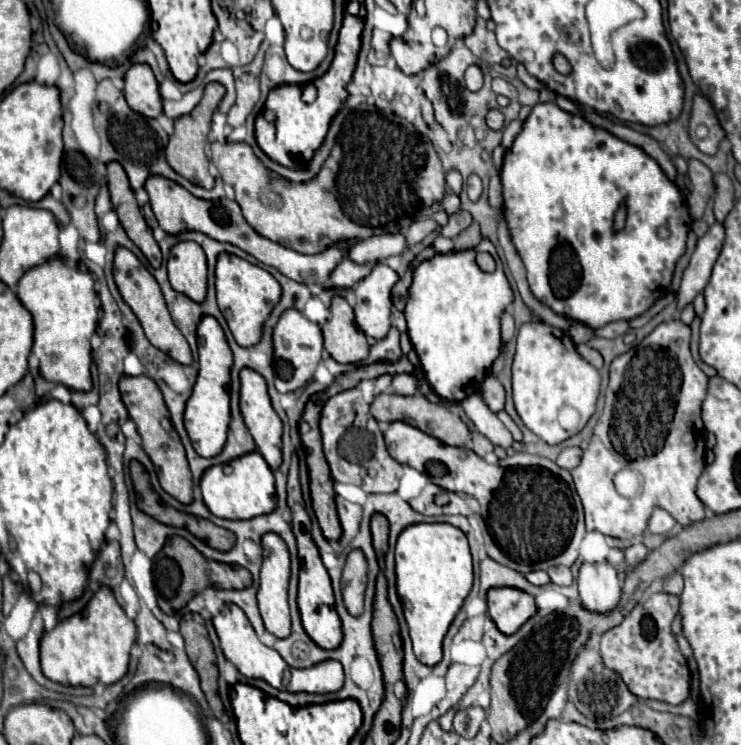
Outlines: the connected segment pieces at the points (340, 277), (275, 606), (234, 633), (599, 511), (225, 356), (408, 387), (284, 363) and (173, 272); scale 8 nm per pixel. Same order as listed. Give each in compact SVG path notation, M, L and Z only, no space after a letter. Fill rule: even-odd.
M344 259L344 261L334 269L334 273L330 275L330 279L332 279L334 285L340 287L340 289L352 289L352 285L360 283L370 271L372 271L372 263L356 265L356 263L352 263L350 259Z
M266 533L262 537L264 547L264 563L260 573L260 589L258 589L258 607L264 619L264 627L284 639L290 633L290 609L288 609L288 579L290 579L290 553L286 543L276 533Z
M226 605L216 617L214 617L214 629L218 633L218 639L220 639L220 647L226 655L226 659L230 663L234 663L238 667L238 671L248 677L248 679L262 679L266 681L268 685L280 689L280 681L284 677L284 669L286 663L284 659L270 647L266 647L264 643L260 643L260 639L256 637L248 617L244 615L244 611L238 607L238 605Z
M680 319L658 325L640 345L628 353L616 357L610 365L610 383L606 389L606 409L600 417L600 427L594 429L588 449L582 461L572 469L576 491L584 505L586 529L600 531L610 537L634 539L644 535L652 509L658 505L666 509L682 527L692 521L704 519L704 505L696 497L696 483L704 471L704 423L700 419L702 401L706 397L708 377L700 371L690 355L690 327ZM622 469L640 471L644 477L644 489L638 497L624 497L614 487L614 475Z
M202 317L198 325L198 355L200 355L200 371L194 391L186 403L184 425L190 435L190 441L202 457L216 457L220 449L224 449L224 441L228 437L228 421L230 421L230 369L232 369L232 351L228 349L228 341L220 323L214 317Z
M420 367L414 369L414 373L402 373L402 375L396 375L392 379L392 385L396 389L396 393L400 395L416 395L418 391L418 375L422 373Z
M288 309L280 317L280 321L274 329L276 389L280 393L292 393L292 391L304 387L312 379L320 359L322 359L322 329L316 323L308 321L300 311Z
M182 241L172 247L168 259L168 277L176 291L196 303L202 303L208 293L208 267L204 251L194 241Z

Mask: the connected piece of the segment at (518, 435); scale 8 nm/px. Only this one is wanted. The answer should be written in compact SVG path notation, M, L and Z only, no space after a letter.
M500 411L500 413L498 413L498 417L500 417L500 421L510 429L510 433L512 433L514 441L522 441L522 431L520 431L520 429L518 429L518 425L508 417L508 413L506 413L506 411Z

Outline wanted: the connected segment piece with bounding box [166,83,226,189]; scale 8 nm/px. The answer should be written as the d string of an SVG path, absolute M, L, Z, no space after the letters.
M208 83L206 89L204 89L204 97L202 101L198 103L198 107L186 115L186 117L180 117L174 121L174 133L170 135L170 141L168 141L168 147L166 147L166 159L170 163L170 167L186 177L188 181L192 181L194 185L200 185L204 189L212 189L214 187L214 177L210 175L210 161L208 161L208 135L210 135L210 127L212 127L212 115L216 113L222 97L224 97L226 89L224 85L220 83Z

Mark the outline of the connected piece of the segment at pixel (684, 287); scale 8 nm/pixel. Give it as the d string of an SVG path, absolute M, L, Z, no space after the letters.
M714 223L708 229L708 233L698 239L696 251L680 283L678 311L682 311L688 303L692 303L694 297L702 293L704 287L708 285L708 277L712 275L712 265L716 263L716 257L722 249L722 241L724 241L724 227L720 223Z

